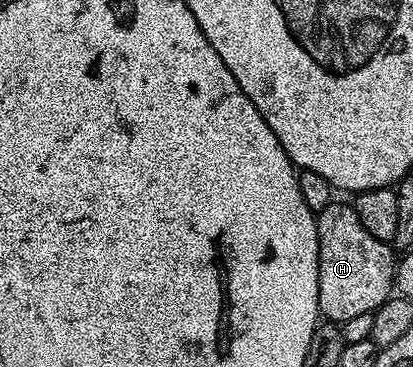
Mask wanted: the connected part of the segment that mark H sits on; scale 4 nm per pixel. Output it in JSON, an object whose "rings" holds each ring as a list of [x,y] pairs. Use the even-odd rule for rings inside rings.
{"rings":[[[334,200],[316,215],[319,236],[319,308],[322,319],[344,324],[355,316],[372,314],[379,309],[395,290],[395,250],[390,243],[375,240],[354,212],[348,201]]]}

